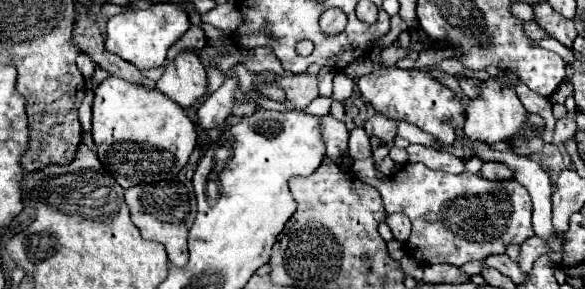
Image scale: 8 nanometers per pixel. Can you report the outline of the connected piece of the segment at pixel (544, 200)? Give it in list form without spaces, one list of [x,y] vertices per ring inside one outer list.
[[[457,129],[457,141],[459,141],[461,145],[465,145],[465,147],[467,147],[475,157],[479,157],[481,161],[503,163],[503,165],[507,165],[507,167],[513,171],[513,179],[519,181],[521,185],[525,185],[527,191],[529,191],[529,195],[531,195],[531,199],[533,199],[533,231],[535,231],[535,235],[541,237],[541,239],[549,239],[549,237],[555,233],[555,229],[553,229],[553,225],[551,225],[551,183],[549,183],[547,173],[545,173],[533,159],[529,159],[529,157],[519,157],[519,155],[515,155],[515,153],[495,151],[495,149],[491,149],[491,145],[483,143],[483,141],[467,139],[463,129]]]

